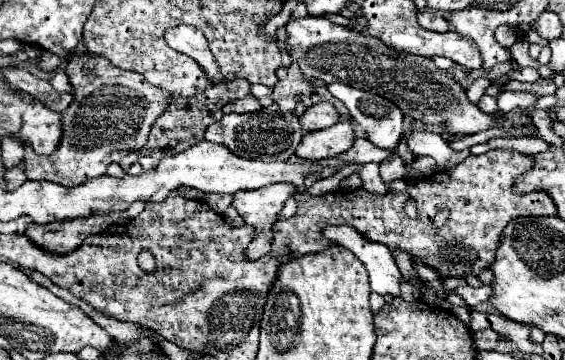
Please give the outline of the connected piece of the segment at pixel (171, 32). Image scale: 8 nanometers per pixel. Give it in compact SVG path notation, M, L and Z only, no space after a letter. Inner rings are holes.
M173 26L173 28L167 28L165 32L165 42L177 50L177 52L183 52L187 56L191 56L195 62L199 62L203 66L203 70L207 72L207 76L215 83L222 81L221 72L219 72L219 66L217 62L213 60L211 52L209 52L209 46L207 46L207 40L203 36L203 32L199 28L193 28L193 26Z

